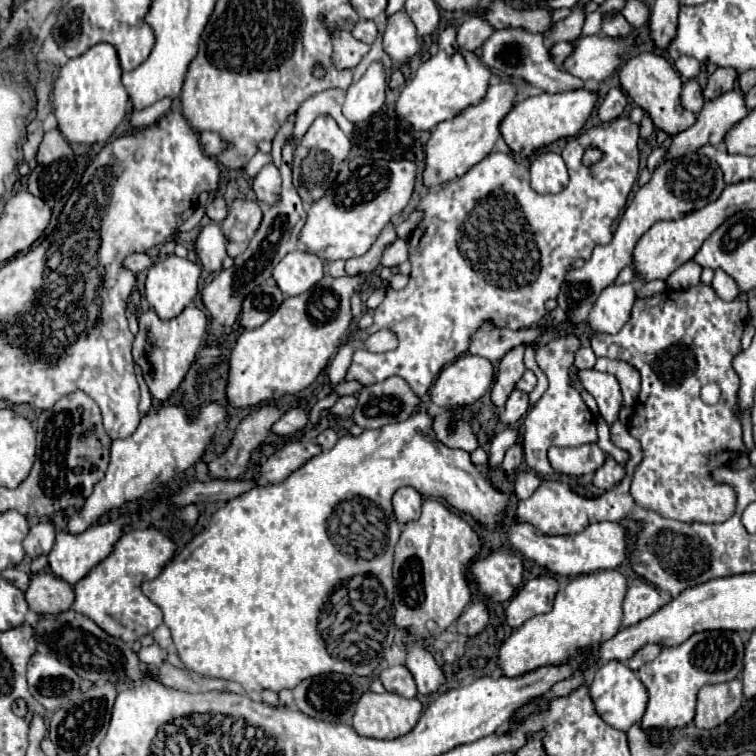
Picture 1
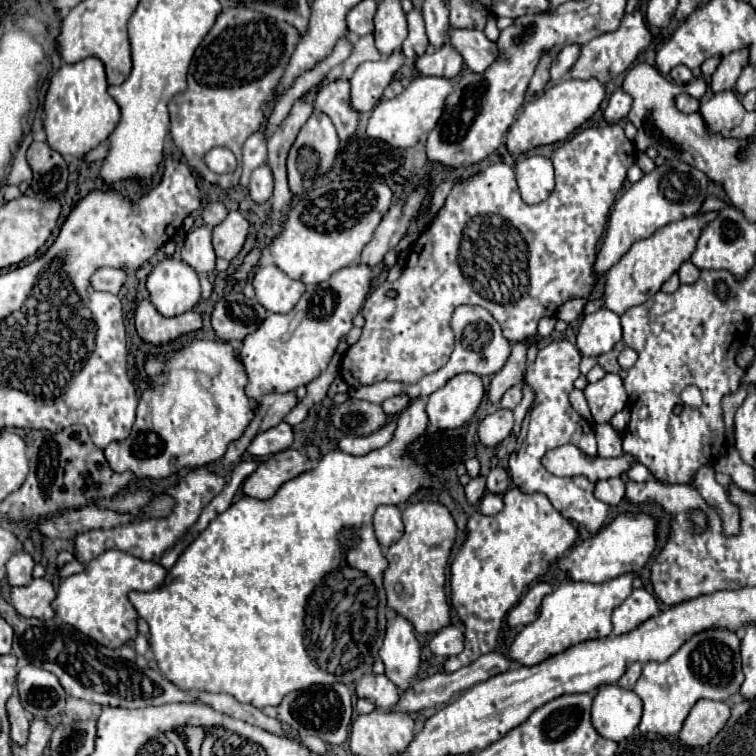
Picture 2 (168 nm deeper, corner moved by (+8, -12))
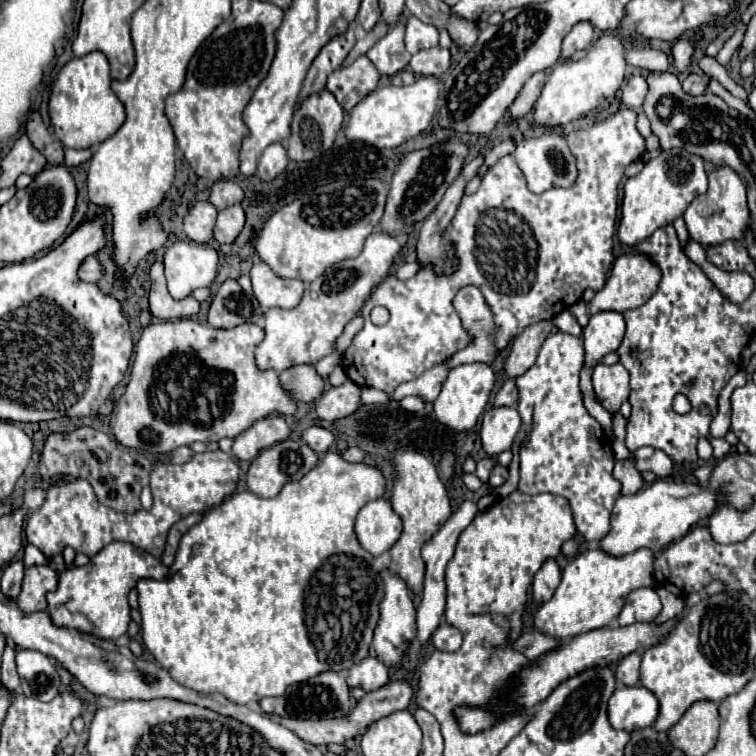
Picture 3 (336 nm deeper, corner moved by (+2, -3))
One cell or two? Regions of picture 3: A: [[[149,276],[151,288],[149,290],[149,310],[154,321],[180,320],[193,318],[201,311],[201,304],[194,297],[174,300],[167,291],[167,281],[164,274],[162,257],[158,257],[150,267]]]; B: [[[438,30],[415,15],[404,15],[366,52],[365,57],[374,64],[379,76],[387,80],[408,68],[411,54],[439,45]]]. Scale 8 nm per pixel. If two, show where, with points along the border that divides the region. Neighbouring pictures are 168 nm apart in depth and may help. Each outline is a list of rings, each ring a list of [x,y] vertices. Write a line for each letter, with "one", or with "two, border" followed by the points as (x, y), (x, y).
A: one
B: two, border (406, 15), (404, 20), (404, 45), (411, 53)

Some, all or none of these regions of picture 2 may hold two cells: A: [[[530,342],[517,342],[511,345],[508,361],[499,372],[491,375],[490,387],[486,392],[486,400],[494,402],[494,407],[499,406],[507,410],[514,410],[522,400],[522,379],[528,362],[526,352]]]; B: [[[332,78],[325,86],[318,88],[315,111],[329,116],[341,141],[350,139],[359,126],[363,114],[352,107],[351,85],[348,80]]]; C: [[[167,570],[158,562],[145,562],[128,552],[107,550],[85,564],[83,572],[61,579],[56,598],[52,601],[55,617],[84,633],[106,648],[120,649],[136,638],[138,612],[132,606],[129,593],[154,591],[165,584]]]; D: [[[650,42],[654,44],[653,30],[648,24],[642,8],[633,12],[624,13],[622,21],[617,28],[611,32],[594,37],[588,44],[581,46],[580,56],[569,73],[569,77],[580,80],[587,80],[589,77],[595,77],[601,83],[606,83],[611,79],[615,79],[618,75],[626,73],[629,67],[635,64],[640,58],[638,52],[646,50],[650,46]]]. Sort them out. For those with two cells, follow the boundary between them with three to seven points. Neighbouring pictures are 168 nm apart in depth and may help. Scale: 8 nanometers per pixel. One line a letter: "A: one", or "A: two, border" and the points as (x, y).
A: two, border (521, 384), (516, 383), (512, 385), (501, 396), (498, 405)
B: one
C: one
D: one

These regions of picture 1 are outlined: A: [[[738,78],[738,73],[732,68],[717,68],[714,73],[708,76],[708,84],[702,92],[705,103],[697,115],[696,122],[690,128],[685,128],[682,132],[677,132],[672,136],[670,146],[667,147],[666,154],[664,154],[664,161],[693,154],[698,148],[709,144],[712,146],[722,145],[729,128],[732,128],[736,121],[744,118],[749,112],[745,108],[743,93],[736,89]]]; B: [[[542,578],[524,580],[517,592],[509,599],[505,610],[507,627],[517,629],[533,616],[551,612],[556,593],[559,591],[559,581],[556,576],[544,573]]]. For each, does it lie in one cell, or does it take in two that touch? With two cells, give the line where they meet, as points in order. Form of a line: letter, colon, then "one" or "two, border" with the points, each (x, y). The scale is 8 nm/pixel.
A: two, border (735, 89), (733, 88), (713, 99), (705, 101)
B: one

